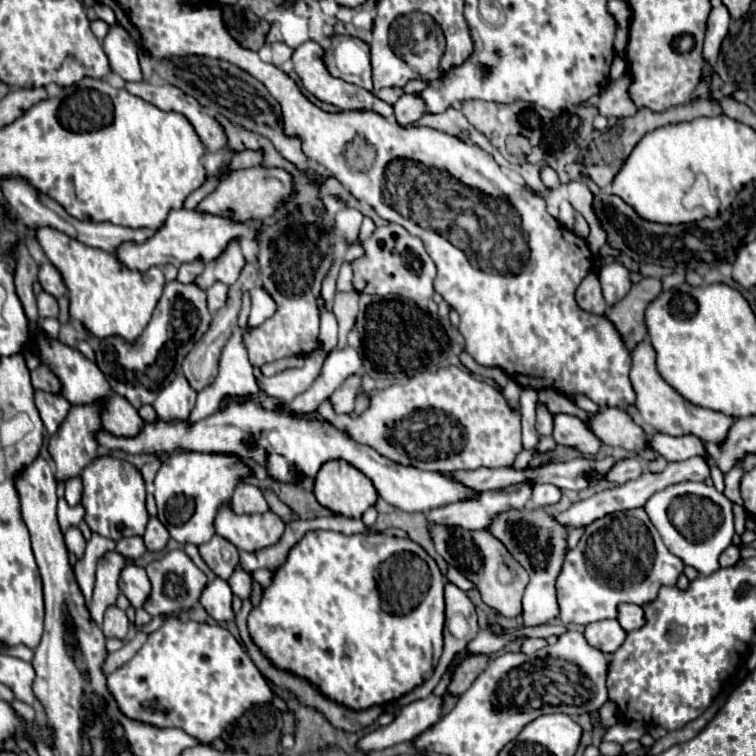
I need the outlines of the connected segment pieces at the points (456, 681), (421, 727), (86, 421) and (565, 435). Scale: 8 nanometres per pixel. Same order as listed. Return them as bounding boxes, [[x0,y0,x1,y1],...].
[[447,653,489,697],[357,695,443,753],[47,407,101,481],[553,413,601,453]]

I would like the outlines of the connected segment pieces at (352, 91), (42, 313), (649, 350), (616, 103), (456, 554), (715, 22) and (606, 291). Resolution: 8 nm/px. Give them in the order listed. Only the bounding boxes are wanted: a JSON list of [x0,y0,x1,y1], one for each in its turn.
[[293,39,393,117],[37,291,57,321],[631,341,733,443],[599,73,637,117],[429,523,529,617],[703,3,729,85],[599,263,631,305]]

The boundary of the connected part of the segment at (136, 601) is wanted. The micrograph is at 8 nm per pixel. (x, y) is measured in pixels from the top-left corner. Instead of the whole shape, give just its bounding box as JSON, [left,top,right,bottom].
[119,563,151,609]

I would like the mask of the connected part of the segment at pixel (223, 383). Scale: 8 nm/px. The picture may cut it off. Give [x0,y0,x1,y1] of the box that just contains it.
[189,327,267,421]

